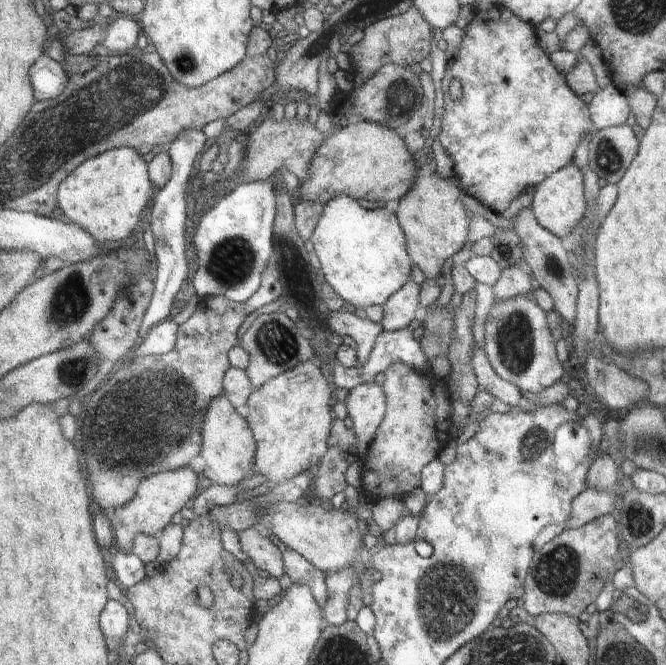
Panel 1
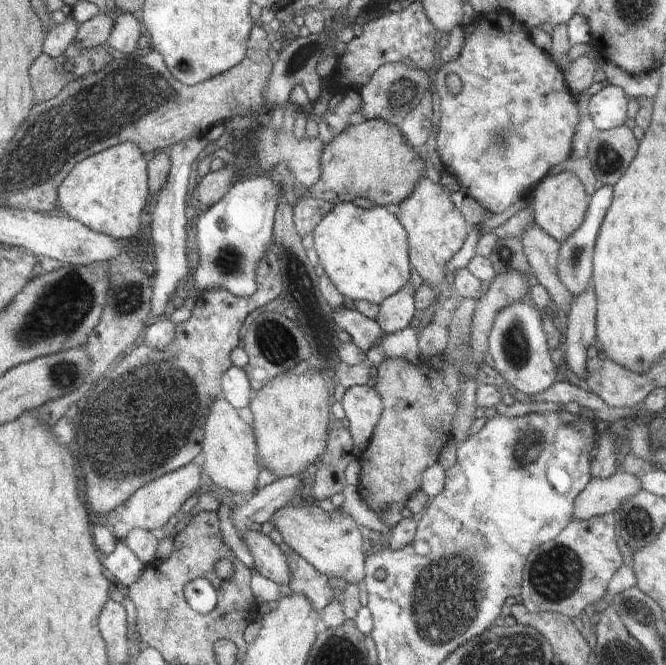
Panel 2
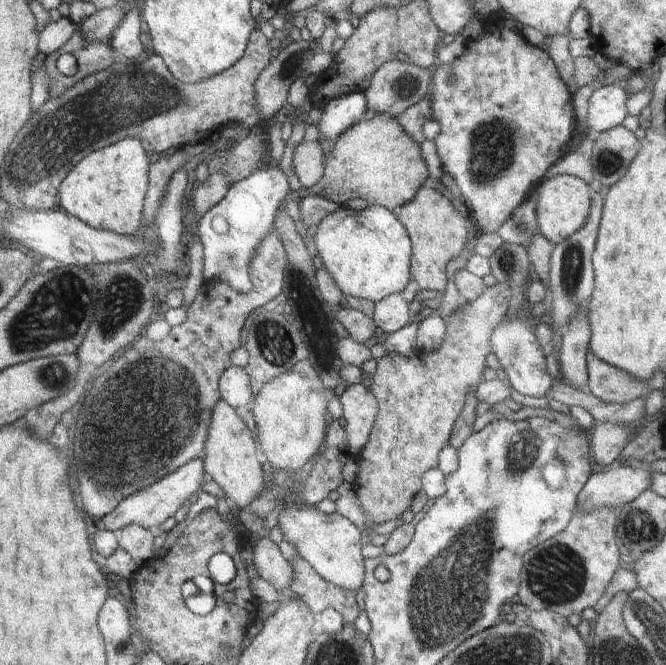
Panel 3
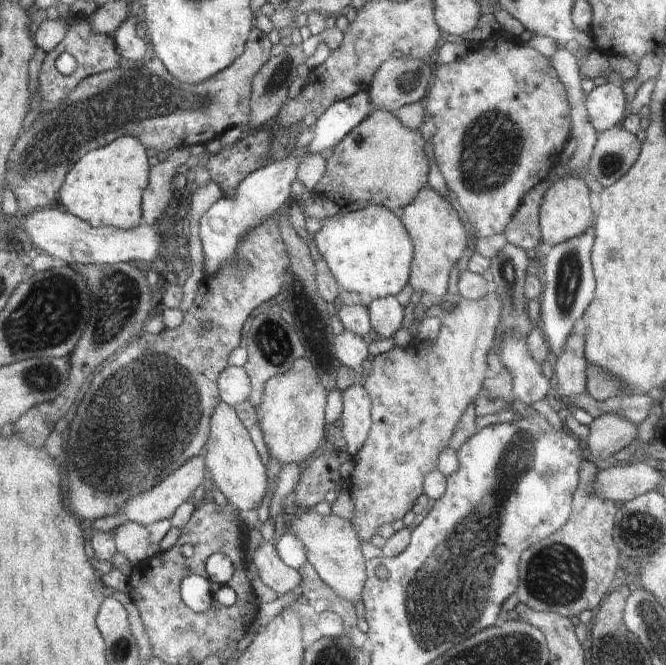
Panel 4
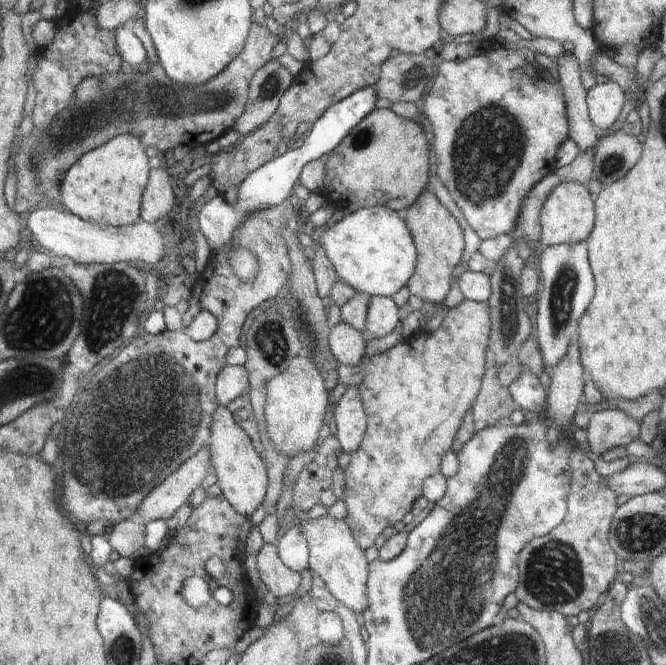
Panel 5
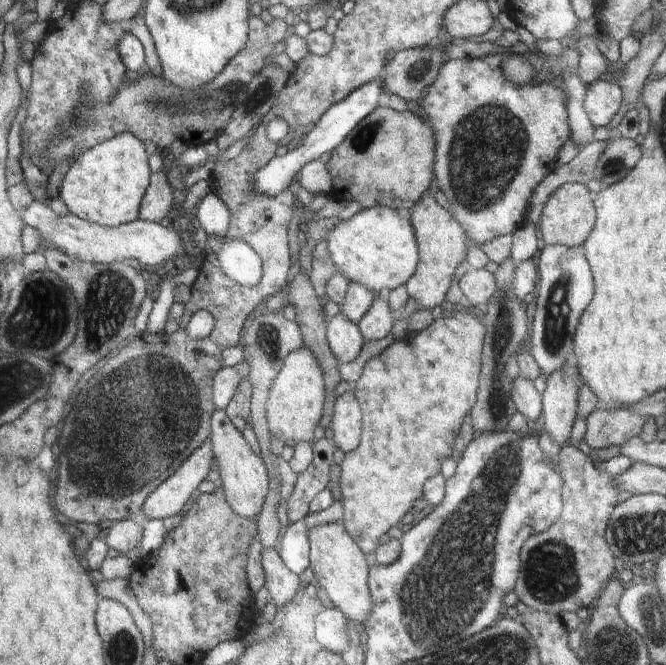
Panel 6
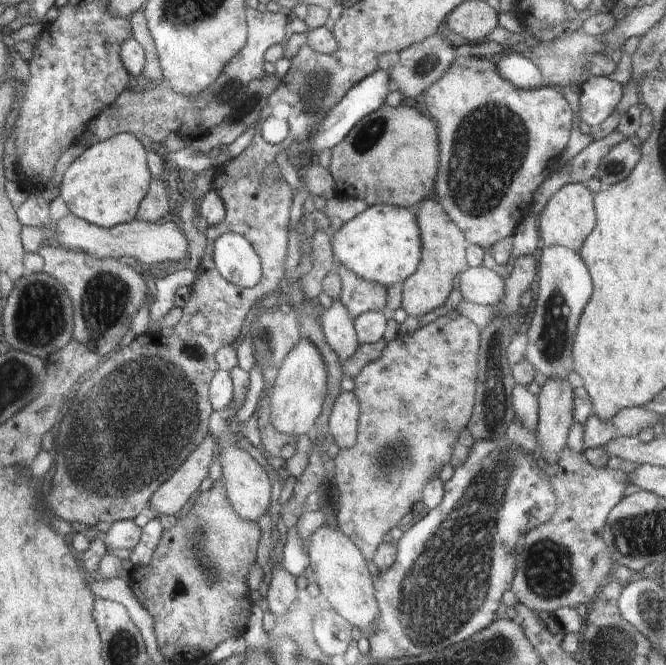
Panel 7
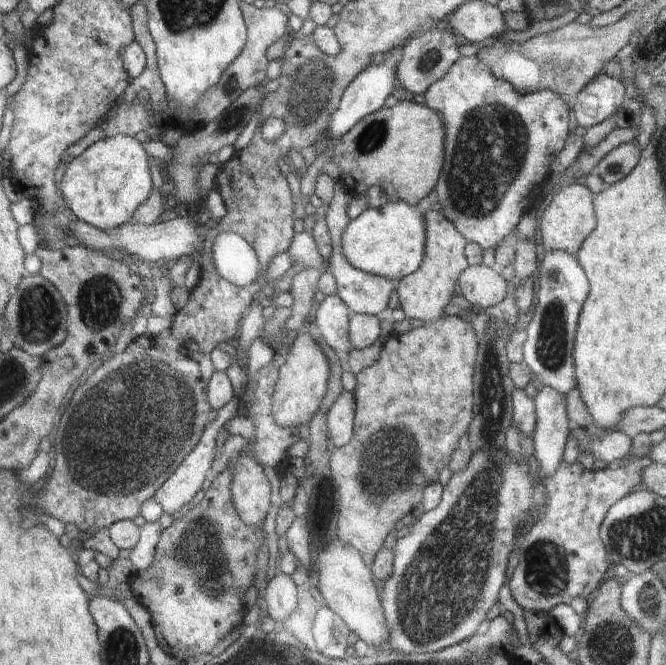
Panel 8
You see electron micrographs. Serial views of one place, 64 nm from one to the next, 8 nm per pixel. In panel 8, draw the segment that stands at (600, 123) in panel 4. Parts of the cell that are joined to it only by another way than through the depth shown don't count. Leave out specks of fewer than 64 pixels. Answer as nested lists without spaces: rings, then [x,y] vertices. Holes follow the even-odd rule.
[[[598,73],[576,97],[574,107],[575,122],[589,129],[616,114],[624,102],[624,86],[620,79]]]

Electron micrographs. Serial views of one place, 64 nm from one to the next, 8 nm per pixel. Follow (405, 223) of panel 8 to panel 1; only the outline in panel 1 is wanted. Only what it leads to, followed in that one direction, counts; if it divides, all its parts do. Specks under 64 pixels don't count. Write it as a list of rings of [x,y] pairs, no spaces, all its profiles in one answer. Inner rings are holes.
[[[338,196],[337,199],[326,204],[312,232],[311,240],[314,252],[320,260],[325,282],[330,284],[349,308],[365,310],[368,306],[375,310],[410,282],[410,258],[408,258],[406,236],[398,223],[396,214],[386,208],[367,210],[350,196]]]

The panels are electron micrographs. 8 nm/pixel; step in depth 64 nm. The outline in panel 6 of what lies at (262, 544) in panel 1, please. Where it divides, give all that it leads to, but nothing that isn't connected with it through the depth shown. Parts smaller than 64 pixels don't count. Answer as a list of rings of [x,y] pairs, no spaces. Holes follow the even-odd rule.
[[[277,548],[263,549],[261,565],[270,602],[277,608],[283,607],[294,598],[299,589],[299,576],[286,568]]]

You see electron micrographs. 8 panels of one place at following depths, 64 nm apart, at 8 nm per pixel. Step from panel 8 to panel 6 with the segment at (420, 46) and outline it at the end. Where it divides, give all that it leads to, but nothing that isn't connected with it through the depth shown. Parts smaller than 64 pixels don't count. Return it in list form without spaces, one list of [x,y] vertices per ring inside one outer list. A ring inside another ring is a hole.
[[[441,46],[398,51],[385,66],[383,92],[405,101],[416,100],[436,82],[446,60]]]

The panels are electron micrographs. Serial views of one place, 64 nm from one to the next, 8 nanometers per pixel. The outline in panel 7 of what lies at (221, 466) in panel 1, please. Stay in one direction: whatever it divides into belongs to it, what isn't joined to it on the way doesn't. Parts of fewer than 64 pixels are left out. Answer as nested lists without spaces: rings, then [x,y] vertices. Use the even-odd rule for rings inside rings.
[[[214,411],[210,415],[210,432],[219,440],[220,462],[229,501],[233,505],[234,512],[237,512],[242,520],[257,522],[270,504],[270,480],[266,470],[242,446],[238,446],[238,436],[234,434],[234,429],[225,417],[223,411]]]

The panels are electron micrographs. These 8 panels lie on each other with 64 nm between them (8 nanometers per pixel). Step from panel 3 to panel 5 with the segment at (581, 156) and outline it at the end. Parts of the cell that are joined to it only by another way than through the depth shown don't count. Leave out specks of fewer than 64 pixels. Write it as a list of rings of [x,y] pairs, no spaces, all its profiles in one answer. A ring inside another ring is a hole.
[[[571,53],[557,58],[559,77],[565,88],[569,107],[570,140],[576,142],[580,153],[594,149],[600,139],[599,131],[590,120],[587,107],[587,90],[582,86],[577,58]]]

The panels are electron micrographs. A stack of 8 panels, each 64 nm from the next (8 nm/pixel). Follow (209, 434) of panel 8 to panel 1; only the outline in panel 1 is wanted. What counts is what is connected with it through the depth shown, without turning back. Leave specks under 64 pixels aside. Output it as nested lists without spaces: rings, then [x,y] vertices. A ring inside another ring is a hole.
[[[183,467],[174,471],[158,473],[142,482],[141,486],[137,488],[137,495],[134,496],[134,499],[122,507],[114,508],[112,512],[113,534],[116,541],[114,549],[120,550],[120,552],[131,552],[134,536],[138,534],[158,537],[164,530],[164,526],[172,520],[172,516],[176,512],[180,513],[180,510],[184,510],[184,504],[194,496],[199,482],[196,480],[196,476],[198,474],[192,472],[190,467]]]

